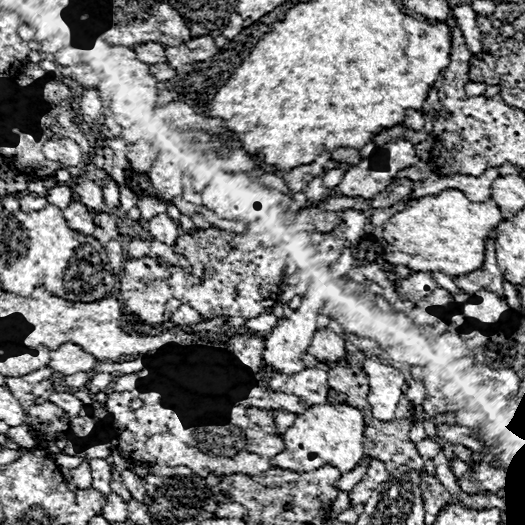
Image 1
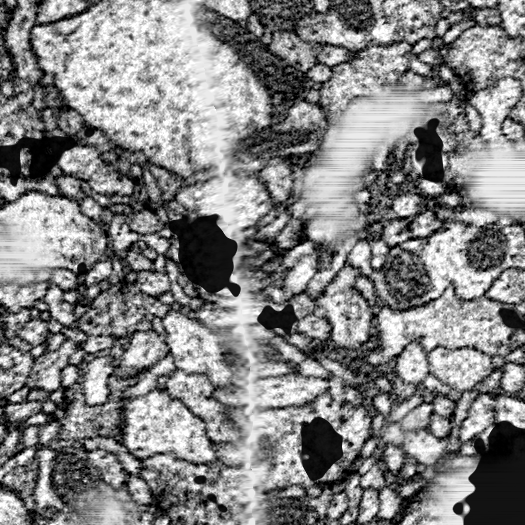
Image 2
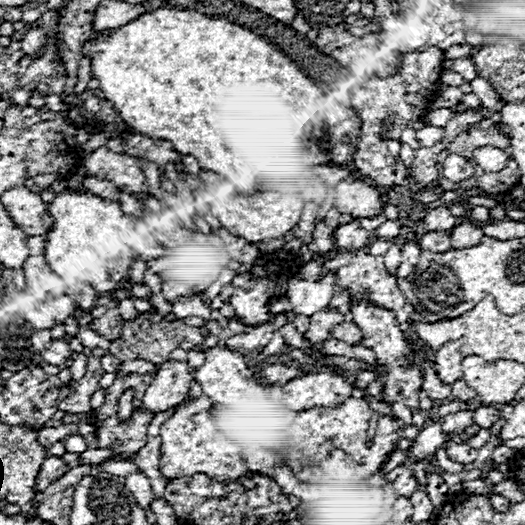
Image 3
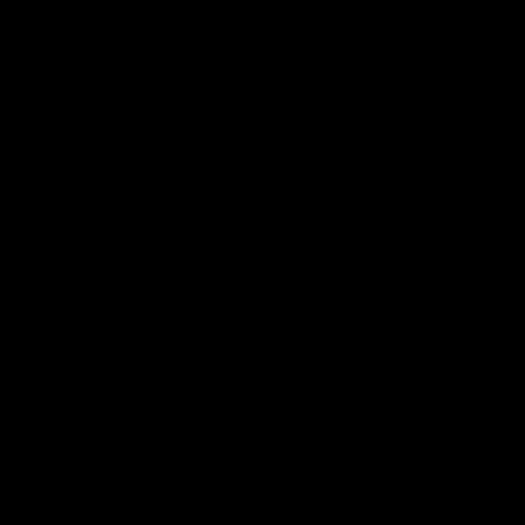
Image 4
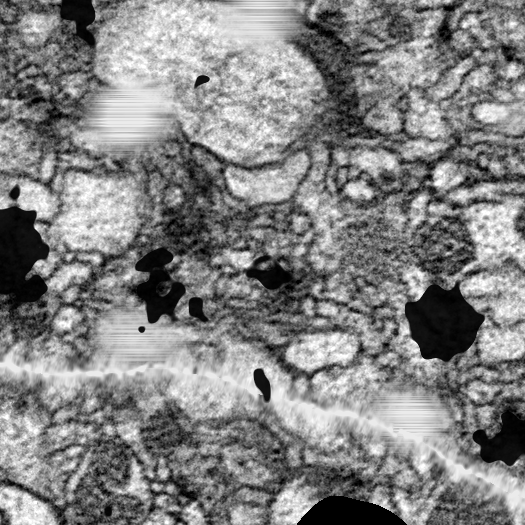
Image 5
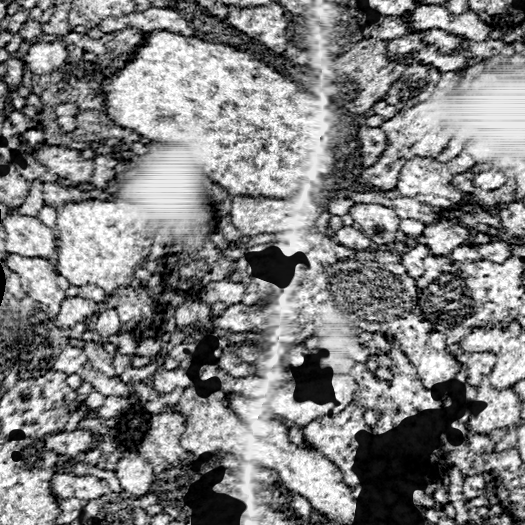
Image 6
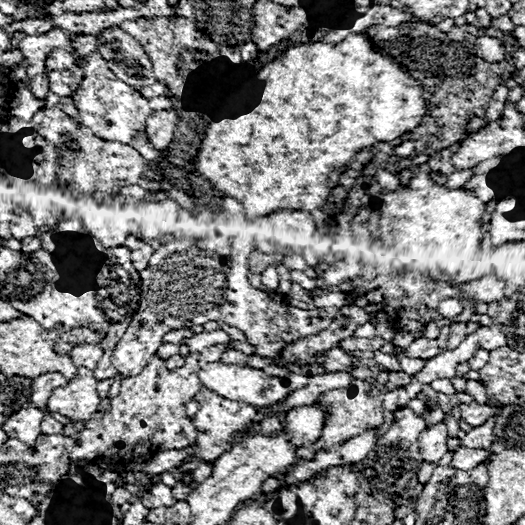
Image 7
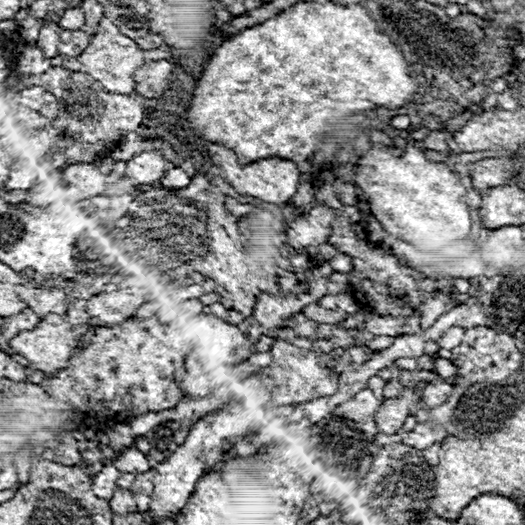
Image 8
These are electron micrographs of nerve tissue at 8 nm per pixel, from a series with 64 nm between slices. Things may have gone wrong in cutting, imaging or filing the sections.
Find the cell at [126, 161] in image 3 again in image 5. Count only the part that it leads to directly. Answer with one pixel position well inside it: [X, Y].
[88, 139]

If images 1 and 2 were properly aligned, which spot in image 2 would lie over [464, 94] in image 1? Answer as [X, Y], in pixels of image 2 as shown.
[11, 90]

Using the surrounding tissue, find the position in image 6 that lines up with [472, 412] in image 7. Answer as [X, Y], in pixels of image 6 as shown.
[81, 438]

